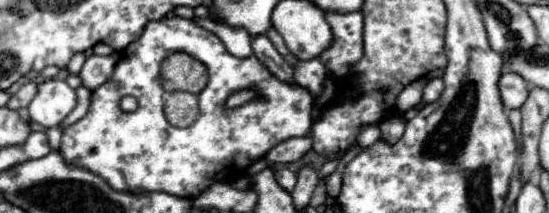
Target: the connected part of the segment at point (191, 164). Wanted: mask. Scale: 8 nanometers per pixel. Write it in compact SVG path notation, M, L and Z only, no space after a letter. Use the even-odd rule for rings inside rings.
M163 17L159 21L151 21L143 35L133 41L119 57L115 71L109 81L105 81L101 87L97 87L91 95L89 113L63 129L59 153L69 161L69 165L77 165L79 169L89 169L91 173L97 173L103 177L113 189L123 193L151 193L151 191L163 191L175 197L197 197L201 195L209 185L217 181L235 183L239 177L247 173L247 169L265 157L265 153L275 147L277 143L289 139L289 137L305 137L311 131L313 125L313 95L299 85L279 81L255 55L237 59L223 47L221 39L199 27L193 19L185 17ZM171 53L189 53L191 57L199 59L207 71L209 71L209 83L199 95L199 119L187 127L173 127L165 113L163 113L163 87L159 81L159 65L161 61ZM243 89L255 91L255 99L247 101L241 107L229 107L227 99ZM125 95L133 95L137 99L137 109L133 113L127 113L121 109L121 99Z

